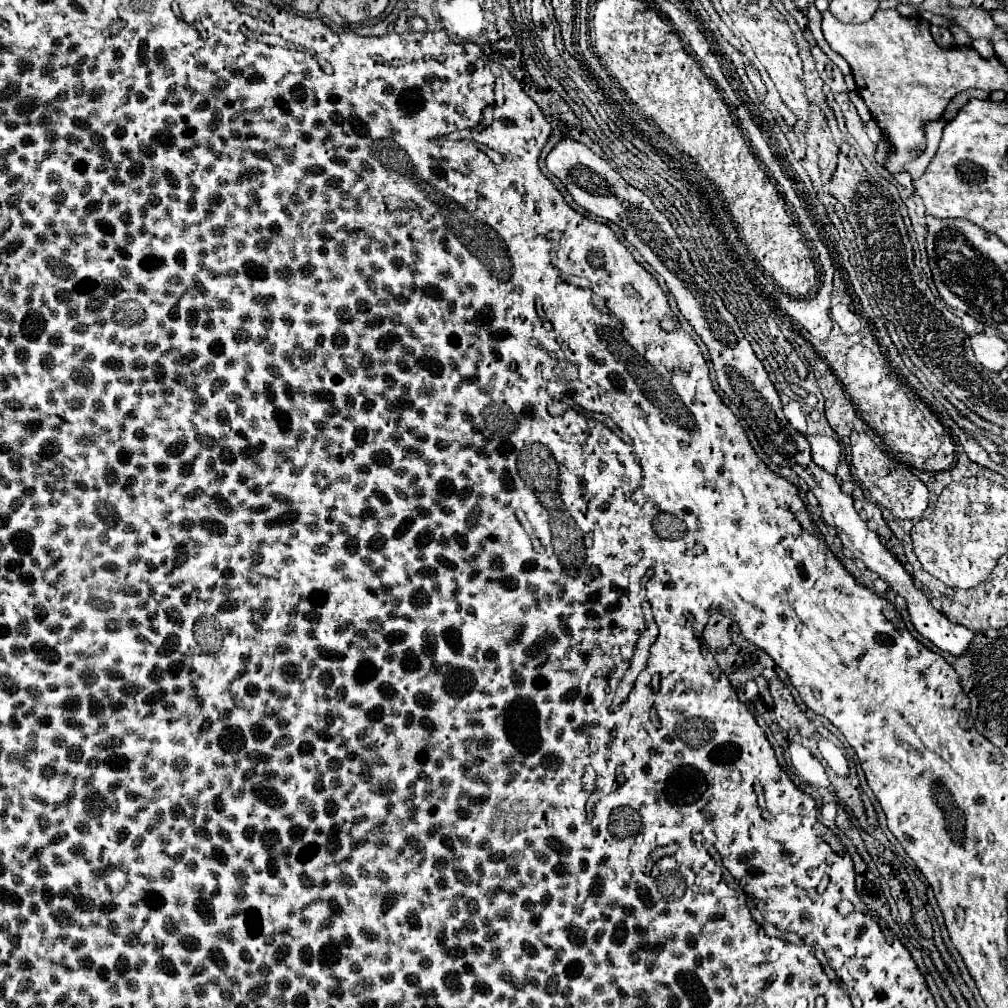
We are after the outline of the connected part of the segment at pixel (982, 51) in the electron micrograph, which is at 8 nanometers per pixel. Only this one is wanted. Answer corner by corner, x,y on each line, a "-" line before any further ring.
972,40
972,46
978,50
978,54
980,54
982,58
994,56
994,46
992,46
990,40

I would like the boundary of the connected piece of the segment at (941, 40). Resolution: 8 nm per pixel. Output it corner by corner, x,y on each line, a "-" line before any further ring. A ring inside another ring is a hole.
932,26
932,36
934,36
936,44
942,46
942,48
952,48
952,46
954,46
954,40
952,40
952,34
950,34
948,28

